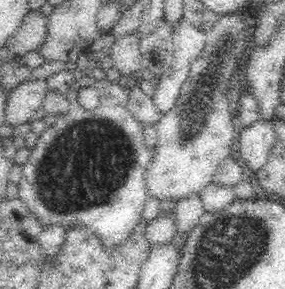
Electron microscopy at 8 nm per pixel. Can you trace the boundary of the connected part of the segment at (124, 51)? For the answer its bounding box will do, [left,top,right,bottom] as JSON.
[110,32,142,78]

